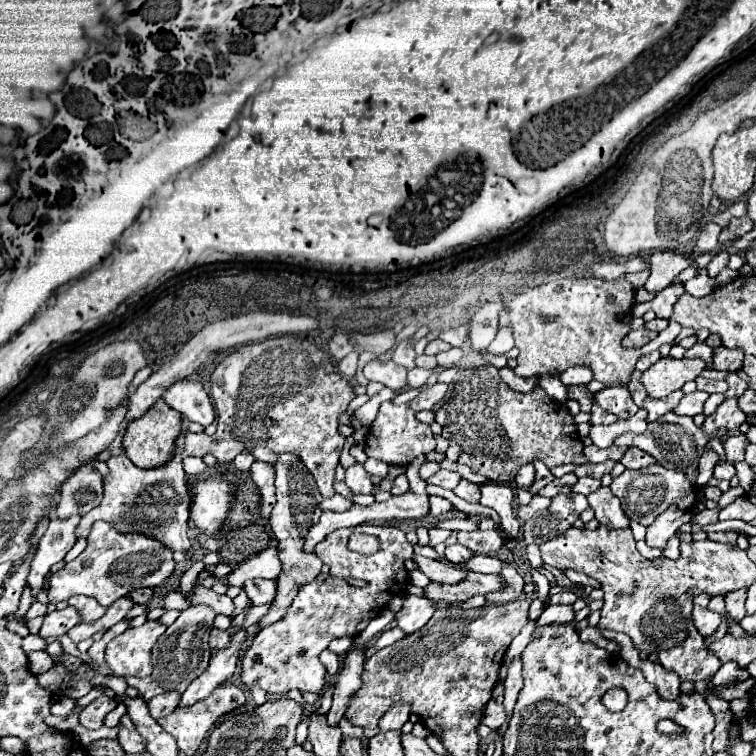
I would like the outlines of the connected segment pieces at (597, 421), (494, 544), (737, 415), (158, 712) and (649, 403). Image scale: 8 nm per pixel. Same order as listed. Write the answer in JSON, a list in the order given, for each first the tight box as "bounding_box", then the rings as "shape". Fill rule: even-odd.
[{"bounding_box":[590,401,616,425],"shape":[[[596,401],[592,403],[592,411],[590,411],[590,415],[592,415],[592,425],[610,425],[610,423],[616,421],[616,417],[614,417],[612,413],[600,409],[600,405],[596,405]]]},{"bounding_box":[458,529,502,555],"shape":[[[496,529],[490,531],[472,531],[472,533],[458,533],[458,543],[472,549],[474,553],[482,553],[482,555],[494,555],[502,545],[502,537],[498,535]]]},{"bounding_box":[702,397,746,437],"shape":[[[738,397],[724,399],[722,405],[712,415],[706,417],[706,421],[702,425],[702,431],[708,437],[712,437],[714,431],[718,431],[722,427],[732,431],[732,429],[738,429],[744,421],[746,421],[746,413],[742,409],[738,409]]]},{"bounding_box":[148,691,180,719],"shape":[[[164,691],[162,695],[156,695],[154,699],[148,701],[148,709],[154,719],[170,715],[178,705],[180,705],[180,693],[172,693],[172,691]]]},{"bounding_box":[644,391,682,423],"shape":[[[676,391],[676,393],[670,393],[668,397],[664,397],[664,399],[652,399],[652,397],[646,397],[644,399],[644,409],[648,411],[648,423],[652,423],[652,421],[656,421],[658,417],[662,417],[662,415],[666,415],[668,411],[672,411],[678,403],[680,403],[680,399],[682,399],[682,391]]]}]

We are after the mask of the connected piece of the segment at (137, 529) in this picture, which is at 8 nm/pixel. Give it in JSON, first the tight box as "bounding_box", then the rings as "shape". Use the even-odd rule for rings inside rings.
{"bounding_box":[76,419,190,551],"shape":[[[184,419],[182,433],[176,439],[174,453],[168,463],[154,467],[154,469],[138,469],[128,457],[110,457],[108,467],[110,473],[104,477],[104,499],[102,503],[86,513],[76,529],[78,537],[86,537],[96,521],[108,521],[112,527],[120,529],[122,533],[146,533],[160,539],[164,545],[172,547],[174,551],[188,551],[188,509],[190,509],[190,493],[186,485],[186,473],[182,469],[182,451],[184,451],[184,437],[188,433],[188,423]]]}

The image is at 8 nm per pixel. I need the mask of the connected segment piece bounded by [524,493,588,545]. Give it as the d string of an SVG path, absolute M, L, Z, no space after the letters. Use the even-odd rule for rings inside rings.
M560 493L552 499L550 507L536 513L532 519L524 523L524 543L544 543L552 537L560 535L564 529L572 527L580 513L588 507L584 495L576 493Z

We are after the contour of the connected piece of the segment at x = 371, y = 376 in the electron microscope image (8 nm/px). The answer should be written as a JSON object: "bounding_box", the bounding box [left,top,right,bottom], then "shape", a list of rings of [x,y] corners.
{"bounding_box":[364,361,406,389],"shape":[[[370,361],[364,367],[368,381],[380,381],[390,389],[402,389],[406,385],[406,369],[394,361]]]}

